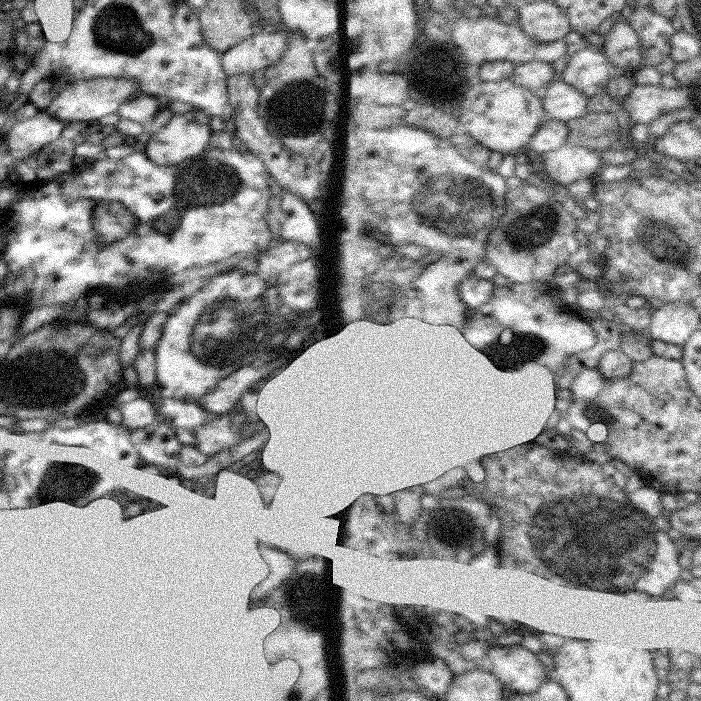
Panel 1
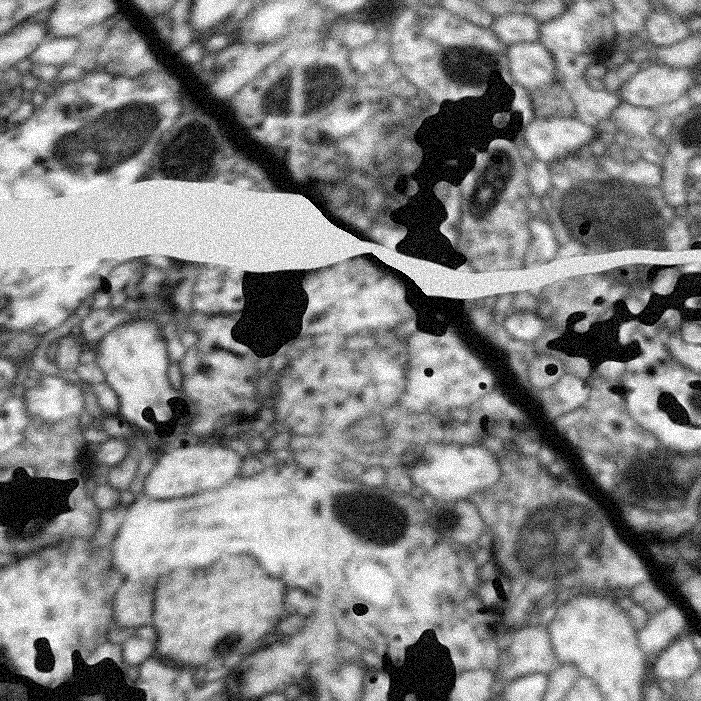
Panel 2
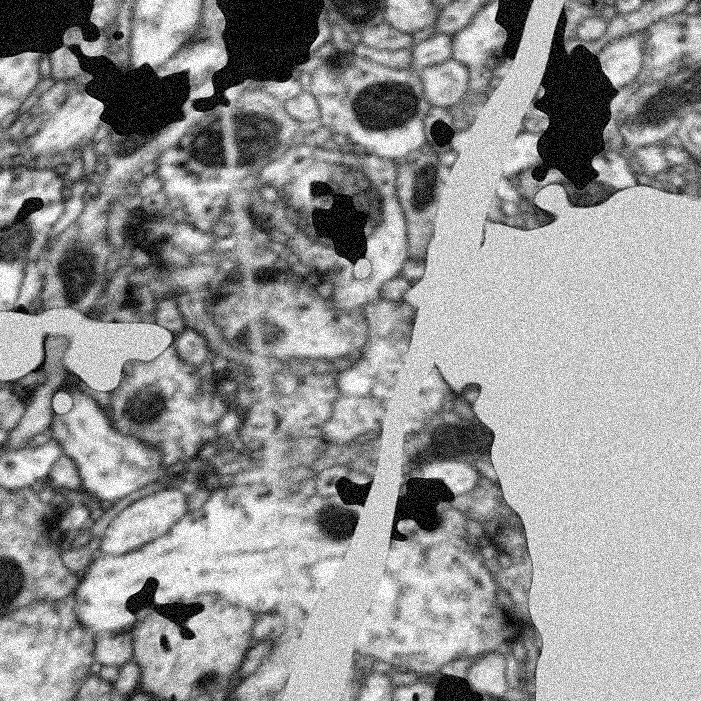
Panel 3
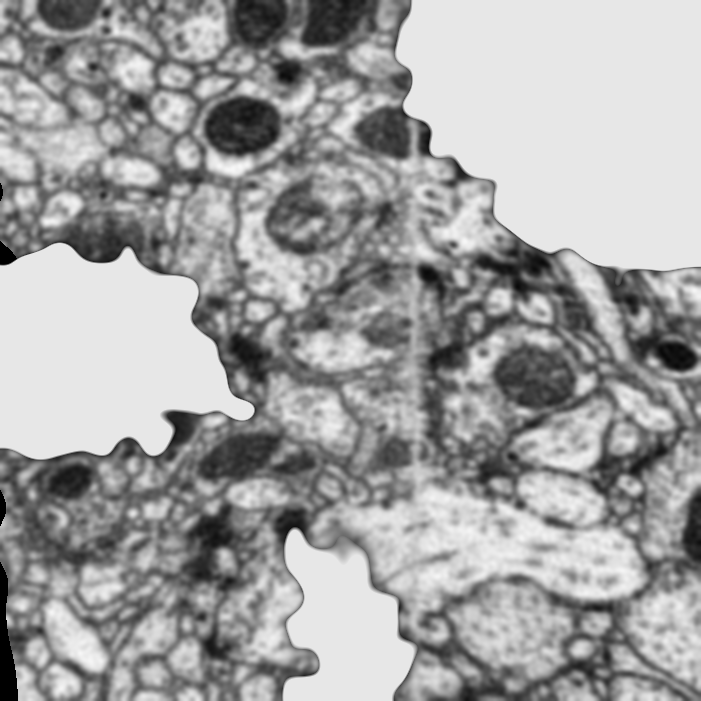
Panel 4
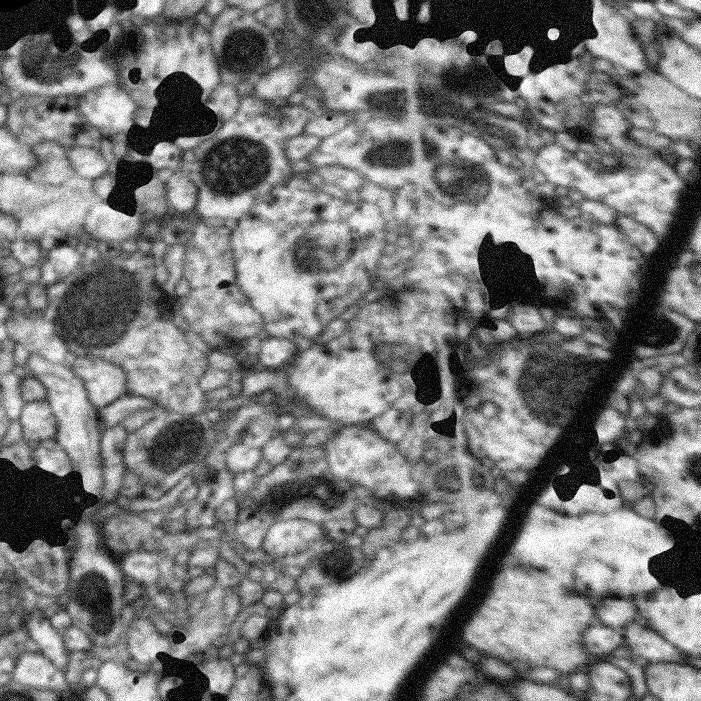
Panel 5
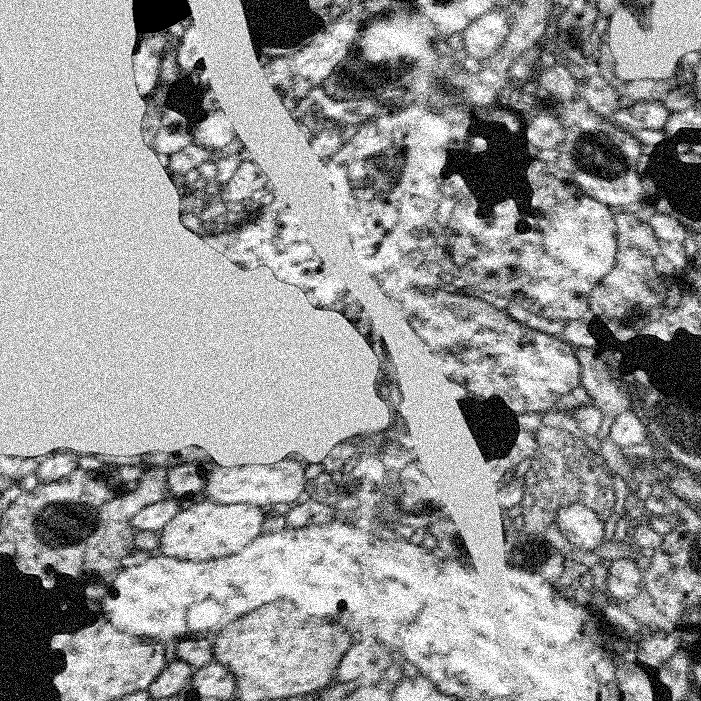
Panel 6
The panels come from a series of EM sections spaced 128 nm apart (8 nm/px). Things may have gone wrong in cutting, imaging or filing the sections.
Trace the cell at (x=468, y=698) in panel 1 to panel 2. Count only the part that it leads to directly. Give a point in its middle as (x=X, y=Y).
(x=471, y=689)

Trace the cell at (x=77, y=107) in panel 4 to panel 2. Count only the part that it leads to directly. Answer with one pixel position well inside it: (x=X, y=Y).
(x=686, y=54)

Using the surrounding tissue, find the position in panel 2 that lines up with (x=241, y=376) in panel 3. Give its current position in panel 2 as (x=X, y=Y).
(x=310, y=353)

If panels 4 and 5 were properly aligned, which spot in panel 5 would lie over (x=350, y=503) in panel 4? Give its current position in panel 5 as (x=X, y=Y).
(x=405, y=538)

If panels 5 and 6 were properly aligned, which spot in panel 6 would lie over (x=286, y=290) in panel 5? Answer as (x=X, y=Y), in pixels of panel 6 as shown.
(x=553, y=277)

